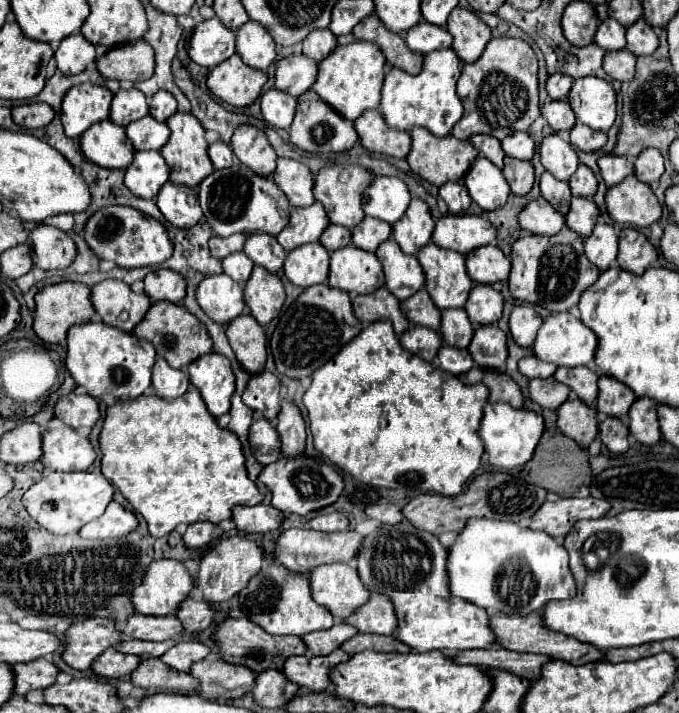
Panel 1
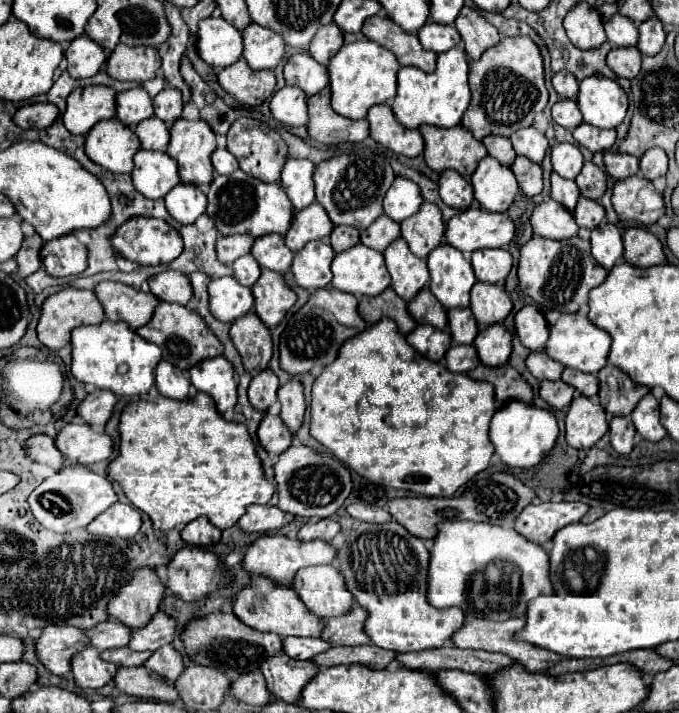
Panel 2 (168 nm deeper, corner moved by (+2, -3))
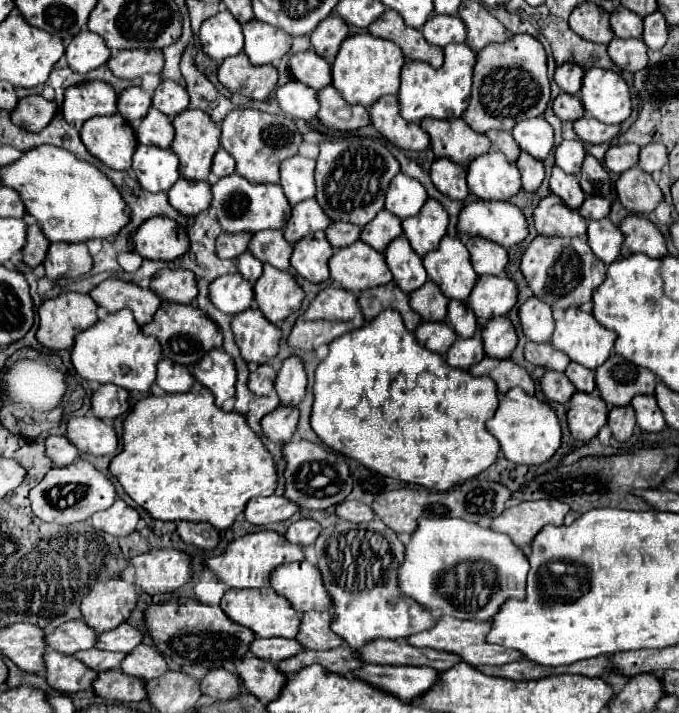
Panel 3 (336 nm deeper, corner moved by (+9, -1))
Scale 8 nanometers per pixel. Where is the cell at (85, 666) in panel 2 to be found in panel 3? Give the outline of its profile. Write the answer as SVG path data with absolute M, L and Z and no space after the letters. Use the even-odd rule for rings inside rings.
M54 650L44 652L44 664L48 686L64 694L88 690L96 678L96 672L88 670L88 666L84 666L80 660L66 654L56 654Z

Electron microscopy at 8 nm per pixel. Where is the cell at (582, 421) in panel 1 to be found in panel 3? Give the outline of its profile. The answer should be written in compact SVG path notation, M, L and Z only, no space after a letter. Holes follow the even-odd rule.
M576 392L570 400L570 410L568 410L568 428L574 436L574 440L588 442L592 440L598 430L606 424L608 420L608 408L606 402L598 394L586 394L586 392Z

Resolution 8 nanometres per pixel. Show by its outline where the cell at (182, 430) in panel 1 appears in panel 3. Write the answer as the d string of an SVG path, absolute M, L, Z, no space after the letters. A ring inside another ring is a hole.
M204 386L198 392L148 396L136 402L124 420L124 450L110 462L110 472L152 518L162 522L208 522L218 530L230 528L250 498L270 496L278 486L274 456L248 426L244 414L220 410L214 404L214 394Z

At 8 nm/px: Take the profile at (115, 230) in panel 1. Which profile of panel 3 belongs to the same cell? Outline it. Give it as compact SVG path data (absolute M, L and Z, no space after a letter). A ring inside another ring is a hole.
M154 216L132 234L134 250L146 260L176 260L188 252L186 228L166 216Z

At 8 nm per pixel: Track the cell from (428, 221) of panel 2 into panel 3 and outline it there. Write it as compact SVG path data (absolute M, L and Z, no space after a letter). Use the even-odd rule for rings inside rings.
M428 198L424 208L420 210L420 214L404 220L402 226L404 226L404 236L410 240L410 246L420 256L424 256L430 250L436 250L442 236L446 234L448 212L444 210L444 206L438 200Z

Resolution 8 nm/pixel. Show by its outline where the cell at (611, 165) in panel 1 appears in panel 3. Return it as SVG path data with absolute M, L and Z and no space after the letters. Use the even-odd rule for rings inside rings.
M622 144L622 146L612 146L606 152L604 164L610 172L622 174L628 168L634 168L638 164L638 154L640 154L640 146L636 144Z

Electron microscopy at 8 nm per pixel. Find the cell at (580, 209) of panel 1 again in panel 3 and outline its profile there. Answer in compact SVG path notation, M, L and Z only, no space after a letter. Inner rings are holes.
M586 196L578 210L586 220L600 220L610 214L610 200L604 196Z

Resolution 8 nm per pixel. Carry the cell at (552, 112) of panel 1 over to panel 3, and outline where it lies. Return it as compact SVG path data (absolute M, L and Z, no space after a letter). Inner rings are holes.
M560 92L560 96L554 100L554 114L562 120L578 120L584 116L584 106L574 94Z

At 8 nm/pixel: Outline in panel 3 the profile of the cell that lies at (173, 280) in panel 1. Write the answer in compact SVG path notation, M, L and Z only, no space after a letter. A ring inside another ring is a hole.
M182 268L160 270L150 282L150 290L154 290L162 300L178 304L180 302L190 304L198 296L198 284L194 272Z

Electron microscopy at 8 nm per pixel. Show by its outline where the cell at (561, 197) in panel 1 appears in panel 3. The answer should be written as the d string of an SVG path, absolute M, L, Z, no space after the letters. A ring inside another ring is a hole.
M554 166L552 176L550 176L550 190L560 196L570 208L580 208L584 202L584 192L578 184L578 178L572 174L566 174L562 168Z

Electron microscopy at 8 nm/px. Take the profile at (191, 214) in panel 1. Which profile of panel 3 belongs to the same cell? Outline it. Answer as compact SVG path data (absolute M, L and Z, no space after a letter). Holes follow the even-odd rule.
M180 178L168 190L168 198L170 198L170 204L176 210L180 210L182 214L196 216L196 214L204 212L206 208L210 208L212 192L210 192L208 182L192 182L192 180Z

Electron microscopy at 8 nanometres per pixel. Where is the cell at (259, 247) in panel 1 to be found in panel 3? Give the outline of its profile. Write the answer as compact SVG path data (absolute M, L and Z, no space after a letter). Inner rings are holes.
M282 230L256 232L250 240L248 250L264 264L272 264L278 270L288 270L290 268L292 244L286 242Z

